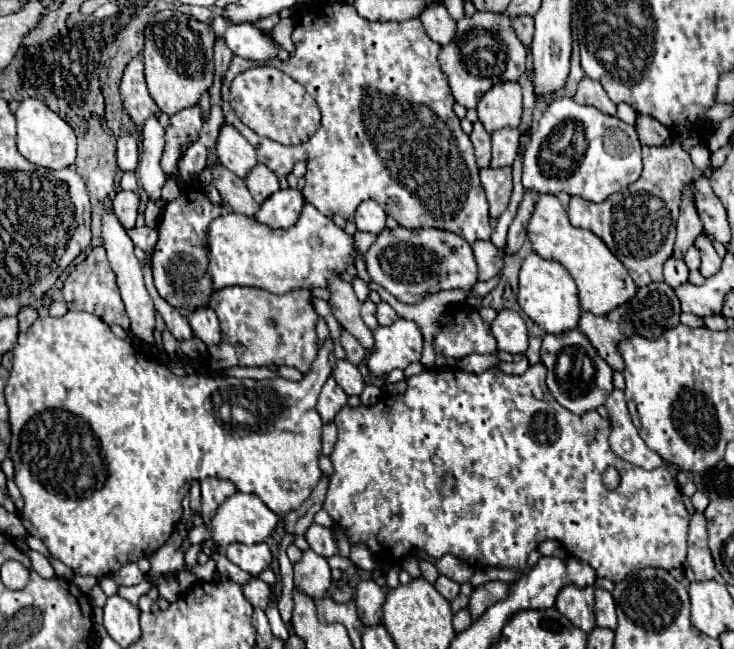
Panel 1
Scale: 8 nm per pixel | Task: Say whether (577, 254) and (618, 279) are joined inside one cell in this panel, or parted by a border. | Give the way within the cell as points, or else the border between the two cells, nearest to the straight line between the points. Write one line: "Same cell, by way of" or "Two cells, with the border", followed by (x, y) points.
Same cell, by way of (596, 271)

